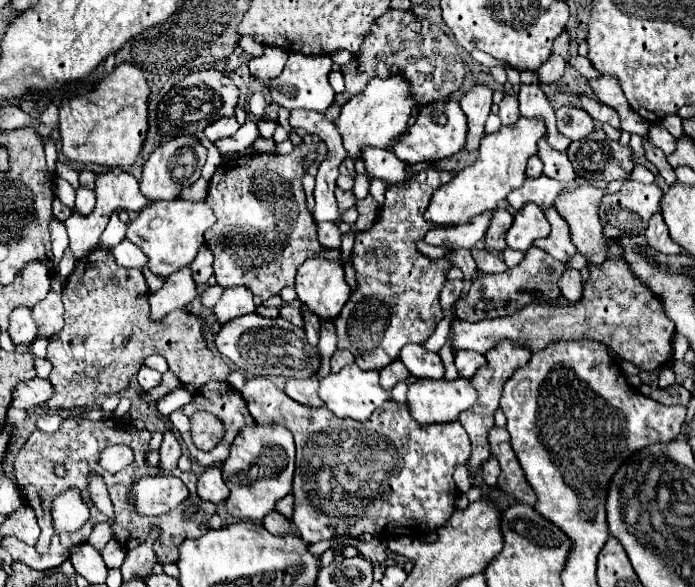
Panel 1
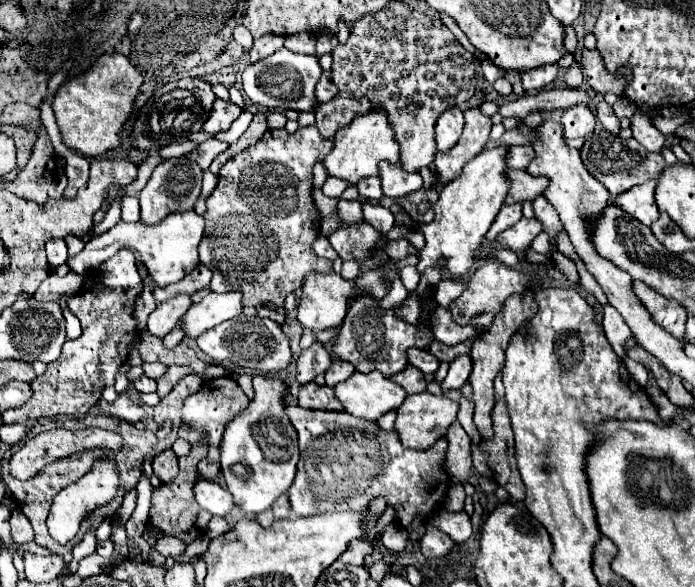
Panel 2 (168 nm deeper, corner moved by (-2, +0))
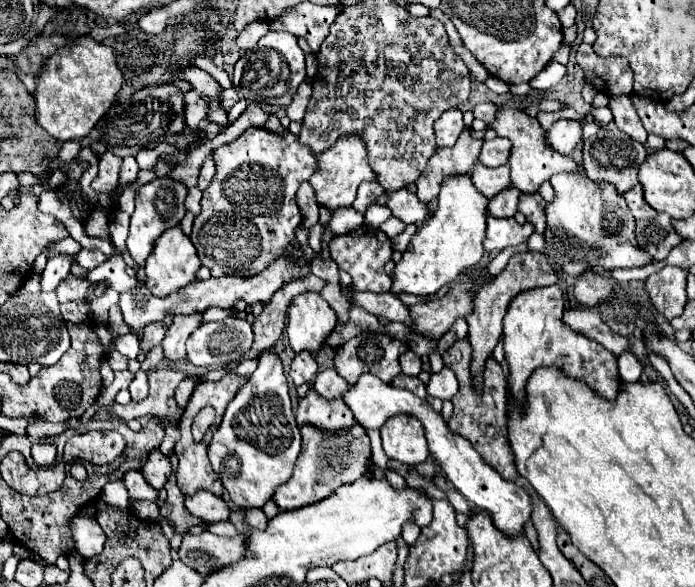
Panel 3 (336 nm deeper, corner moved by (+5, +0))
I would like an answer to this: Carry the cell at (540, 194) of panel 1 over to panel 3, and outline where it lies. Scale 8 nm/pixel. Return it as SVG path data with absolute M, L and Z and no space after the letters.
M477 162L471 178L473 178L473 184L477 186L477 190L483 192L487 198L497 196L501 190L507 190L513 186L507 164L497 166L497 168L487 168L487 166Z

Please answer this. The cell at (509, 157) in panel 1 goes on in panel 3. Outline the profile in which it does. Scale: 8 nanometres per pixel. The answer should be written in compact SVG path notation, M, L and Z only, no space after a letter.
M451 174L441 184L435 212L413 234L407 252L395 266L395 278L391 292L407 292L415 296L427 296L441 286L453 282L467 268L475 266L483 256L485 220L489 198L483 196L471 180L471 174Z

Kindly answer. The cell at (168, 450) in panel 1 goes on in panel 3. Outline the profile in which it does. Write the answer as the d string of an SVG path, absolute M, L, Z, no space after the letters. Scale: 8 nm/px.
M151 450L141 472L143 472L147 484L151 484L153 488L159 490L165 486L169 474L171 474L171 462L161 450Z

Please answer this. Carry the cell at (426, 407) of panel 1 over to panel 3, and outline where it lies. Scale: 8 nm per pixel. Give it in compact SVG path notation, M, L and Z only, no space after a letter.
M393 416L381 428L383 450L389 458L409 466L417 466L427 460L429 448L425 440L425 428L415 416Z

